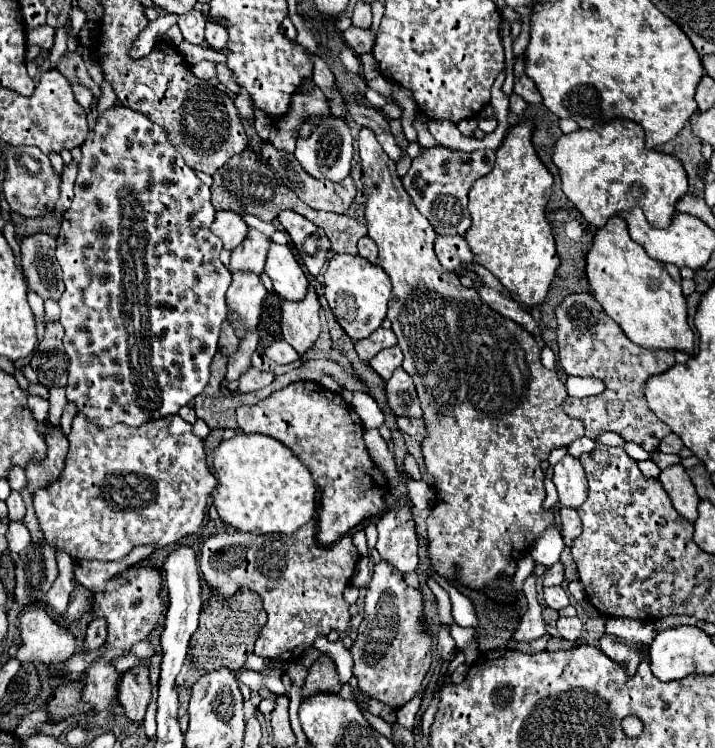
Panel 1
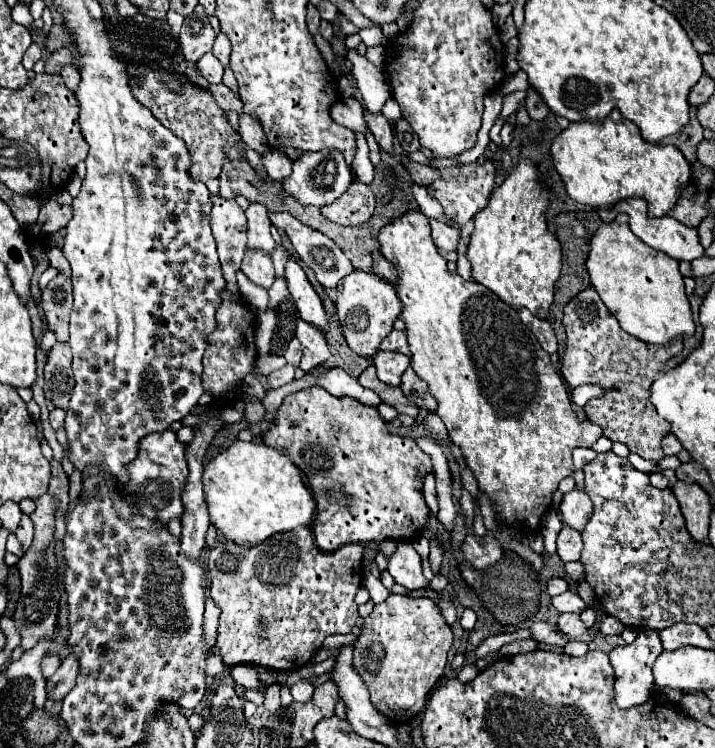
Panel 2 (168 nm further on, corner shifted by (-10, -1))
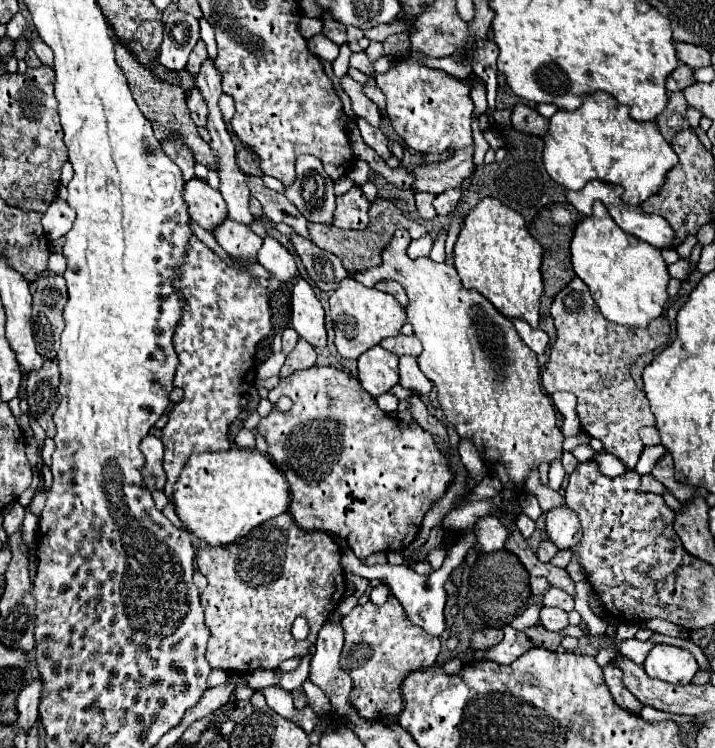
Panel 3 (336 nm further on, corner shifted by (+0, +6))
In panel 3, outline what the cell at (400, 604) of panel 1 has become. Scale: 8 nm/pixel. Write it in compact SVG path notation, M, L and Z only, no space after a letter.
M390 595L384 605L356 605L348 615L342 617L342 627L346 633L340 665L352 675L354 689L350 695L352 705L364 719L376 721L390 715L400 715L404 707L402 681L408 673L432 667L440 653L440 639L420 631L414 623L408 623L404 607Z

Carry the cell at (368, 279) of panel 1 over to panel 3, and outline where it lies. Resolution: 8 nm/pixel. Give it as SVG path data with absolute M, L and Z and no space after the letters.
M352 275L342 279L334 295L330 295L330 317L336 333L336 349L346 359L358 359L366 349L378 345L382 339L398 335L400 327L406 323L406 313L400 303L396 303L394 295L370 289Z

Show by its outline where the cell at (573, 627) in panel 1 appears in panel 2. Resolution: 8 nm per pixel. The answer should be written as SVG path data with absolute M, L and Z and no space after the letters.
M560 614L558 616L558 630L564 632L570 640L574 640L586 632L586 626L580 620L580 616L576 616L576 614Z

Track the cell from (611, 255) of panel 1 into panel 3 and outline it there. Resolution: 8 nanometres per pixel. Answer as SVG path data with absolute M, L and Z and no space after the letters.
M596 201L594 213L578 223L570 249L574 273L588 285L596 305L610 323L644 329L652 319L664 313L670 275L660 249L620 231L604 203Z

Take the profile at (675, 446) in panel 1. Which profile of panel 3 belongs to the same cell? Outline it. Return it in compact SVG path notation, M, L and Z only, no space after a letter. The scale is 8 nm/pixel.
M644 427L640 431L640 439L644 441L644 445L658 445L660 443L660 435L658 435L656 427Z

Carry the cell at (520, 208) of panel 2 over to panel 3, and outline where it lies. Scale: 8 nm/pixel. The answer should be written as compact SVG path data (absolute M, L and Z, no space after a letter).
M486 197L464 219L454 245L454 267L466 289L478 289L506 317L520 317L532 327L538 327L542 253L544 249L530 235L524 217L496 197Z

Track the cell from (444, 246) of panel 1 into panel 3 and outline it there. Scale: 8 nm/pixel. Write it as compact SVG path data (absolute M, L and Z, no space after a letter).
M416 193L416 207L422 219L434 219L436 211L434 211L434 195L432 193Z

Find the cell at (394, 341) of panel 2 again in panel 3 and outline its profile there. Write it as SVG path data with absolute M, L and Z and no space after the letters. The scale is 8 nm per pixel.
M396 335L396 337L388 337L388 339L382 339L380 345L392 353L396 353L398 357L400 355L412 355L412 357L418 357L420 351L422 351L422 343L414 337L414 335Z

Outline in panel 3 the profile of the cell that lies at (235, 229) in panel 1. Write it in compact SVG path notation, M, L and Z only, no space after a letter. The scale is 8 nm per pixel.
M192 179L186 183L184 199L188 203L190 217L208 233L212 233L212 227L218 227L228 217L222 195L202 179Z

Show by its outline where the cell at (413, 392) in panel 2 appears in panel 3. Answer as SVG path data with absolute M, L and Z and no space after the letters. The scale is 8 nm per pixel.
M412 355L400 357L400 385L416 395L428 395L432 389L432 381L420 371L416 357Z

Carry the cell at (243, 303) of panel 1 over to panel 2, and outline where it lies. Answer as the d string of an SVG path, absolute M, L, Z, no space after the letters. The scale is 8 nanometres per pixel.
M246 248L246 258L242 260L242 268L240 268L248 280L252 280L254 284L262 286L262 288L270 288L274 282L274 266L272 266L272 258L268 252L264 250L252 250Z

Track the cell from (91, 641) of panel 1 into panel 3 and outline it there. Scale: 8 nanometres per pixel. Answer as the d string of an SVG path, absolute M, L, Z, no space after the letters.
M32 679L18 695L16 707L18 707L18 721L14 723L14 727L24 727L26 731L30 731L30 727L38 721L38 707L40 707L40 695L42 695L44 687L40 683L40 679Z

